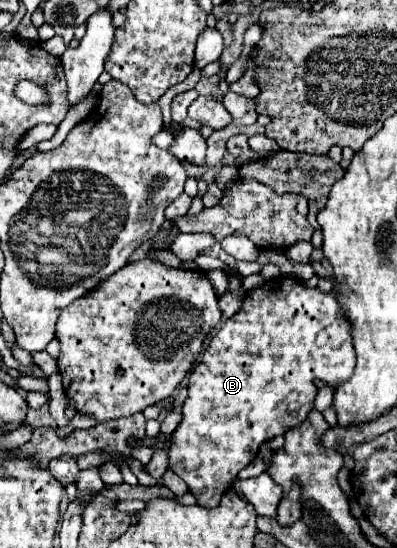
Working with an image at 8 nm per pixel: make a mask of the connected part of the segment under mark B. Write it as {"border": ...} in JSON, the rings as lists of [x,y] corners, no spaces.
{"border":[[[280,275],[246,293],[240,311],[224,321],[204,351],[200,365],[188,375],[188,397],[182,405],[182,421],[172,435],[170,469],[186,481],[202,507],[218,505],[240,469],[256,457],[262,443],[284,435],[308,417],[314,409],[318,383],[338,387],[352,377],[356,355],[350,333],[352,323],[340,313],[332,291],[324,293],[318,287],[306,287],[296,277]]]}

